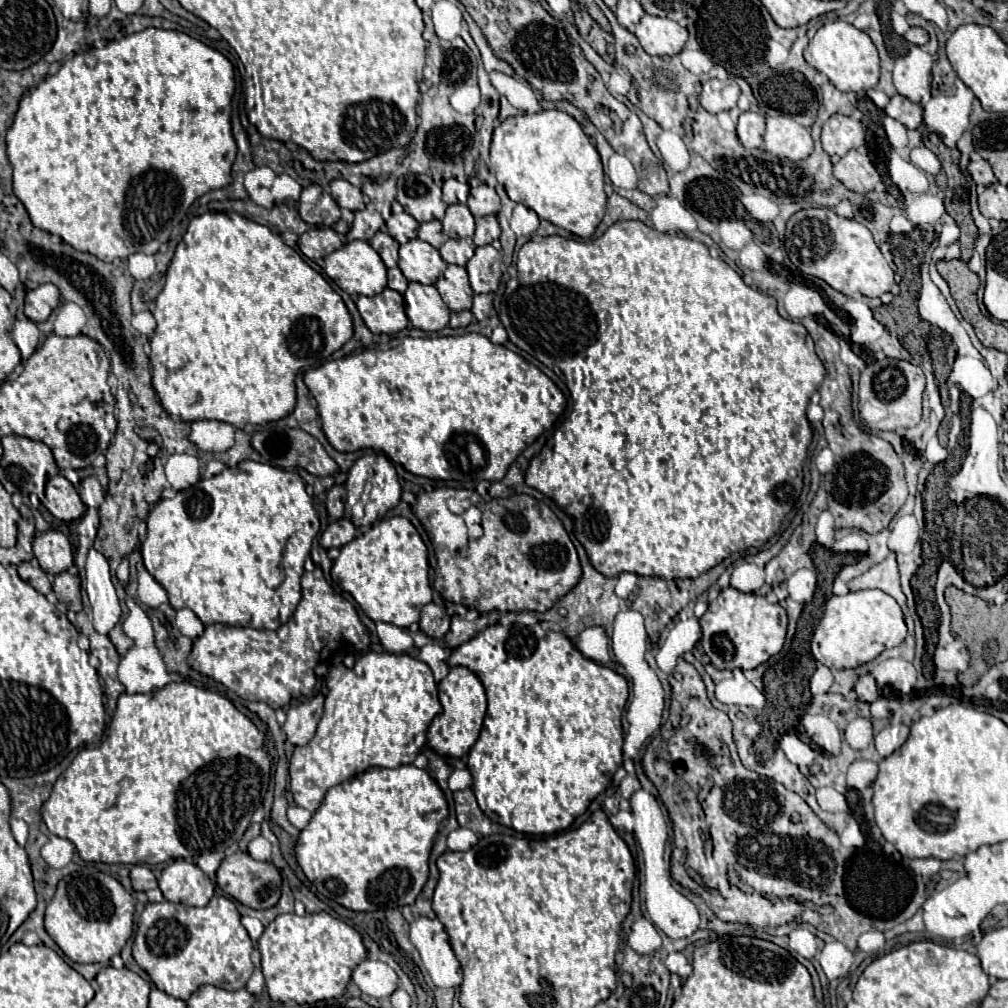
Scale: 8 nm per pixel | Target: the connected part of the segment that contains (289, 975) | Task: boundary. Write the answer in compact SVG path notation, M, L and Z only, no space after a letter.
M327 912L305 916L281 914L265 928L257 946L267 990L275 1002L295 1000L303 1004L341 998L353 968L367 958L359 932Z

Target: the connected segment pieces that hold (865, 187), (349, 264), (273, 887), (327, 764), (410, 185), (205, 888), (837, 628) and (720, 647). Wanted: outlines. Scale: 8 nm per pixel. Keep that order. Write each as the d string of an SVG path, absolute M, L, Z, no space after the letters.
M851 150L839 158L839 162L833 166L833 176L853 192L871 192L881 180L869 156L859 154L857 150Z
M353 240L325 258L325 274L347 294L375 296L387 286L387 268L379 254L361 240Z
M239 850L221 862L221 866L217 870L217 886L225 894L229 894L237 902L241 902L243 906L263 910L263 908L271 908L277 904L277 900L281 896L281 874L273 864L257 862L247 852Z
M367 652L363 654L355 666L349 670L343 664L337 664L327 674L327 688L323 716L317 724L317 732L307 746L297 746L291 762L291 794L295 802L309 812L315 812L325 796L325 792L355 774L373 768L397 768L403 764L413 764L421 746L425 744L427 728L431 720L441 712L441 702L437 698L437 684L429 666L409 654L389 654L389 652Z
M405 174L397 180L397 202L417 222L441 220L447 204L441 200L441 188L427 174Z
M187 860L171 862L159 878L159 888L165 900L189 906L205 906L213 896L211 880Z
M857 590L845 596L831 596L825 614L811 639L811 653L817 662L829 668L857 668L877 658L885 648L901 644L907 626L899 604L881 590Z
M731 586L721 590L719 596L709 602L709 608L699 622L703 628L703 650L719 670L755 670L783 648L787 632L787 614L779 604L771 604L765 596L745 594Z

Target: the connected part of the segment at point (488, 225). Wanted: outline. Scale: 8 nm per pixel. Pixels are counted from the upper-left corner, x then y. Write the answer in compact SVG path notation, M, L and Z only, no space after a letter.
M485 216L485 218L477 218L477 228L473 234L473 242L475 246L485 246L491 244L493 240L497 240L501 236L501 228L495 216Z

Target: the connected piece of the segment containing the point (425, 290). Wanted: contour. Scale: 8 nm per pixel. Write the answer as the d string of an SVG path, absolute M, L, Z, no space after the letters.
M409 282L409 290L405 292L405 312L412 326L426 333L437 332L449 324L449 306L443 302L441 294L435 286L425 286L419 282Z

